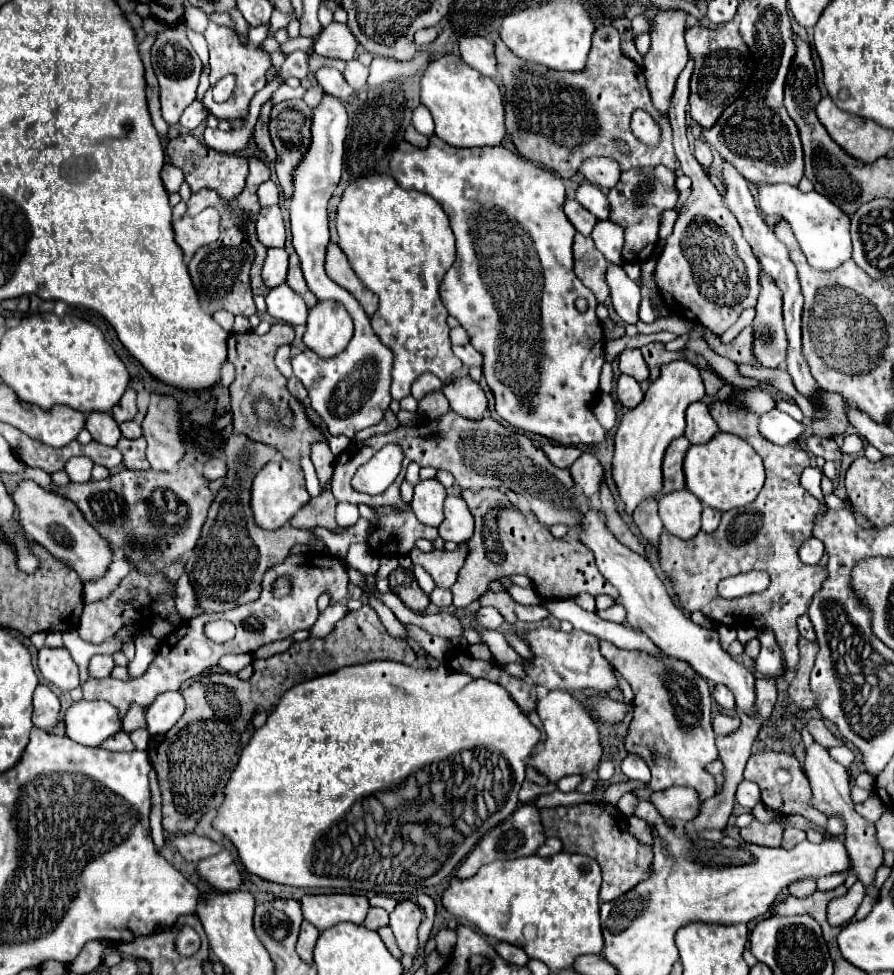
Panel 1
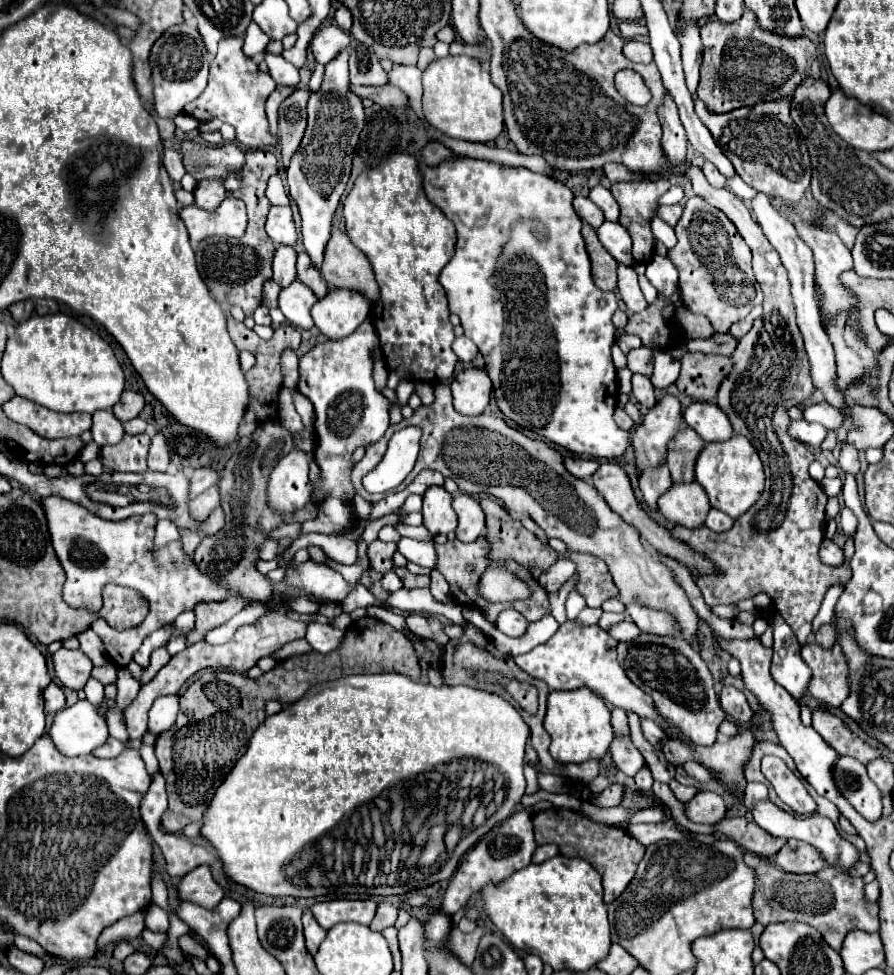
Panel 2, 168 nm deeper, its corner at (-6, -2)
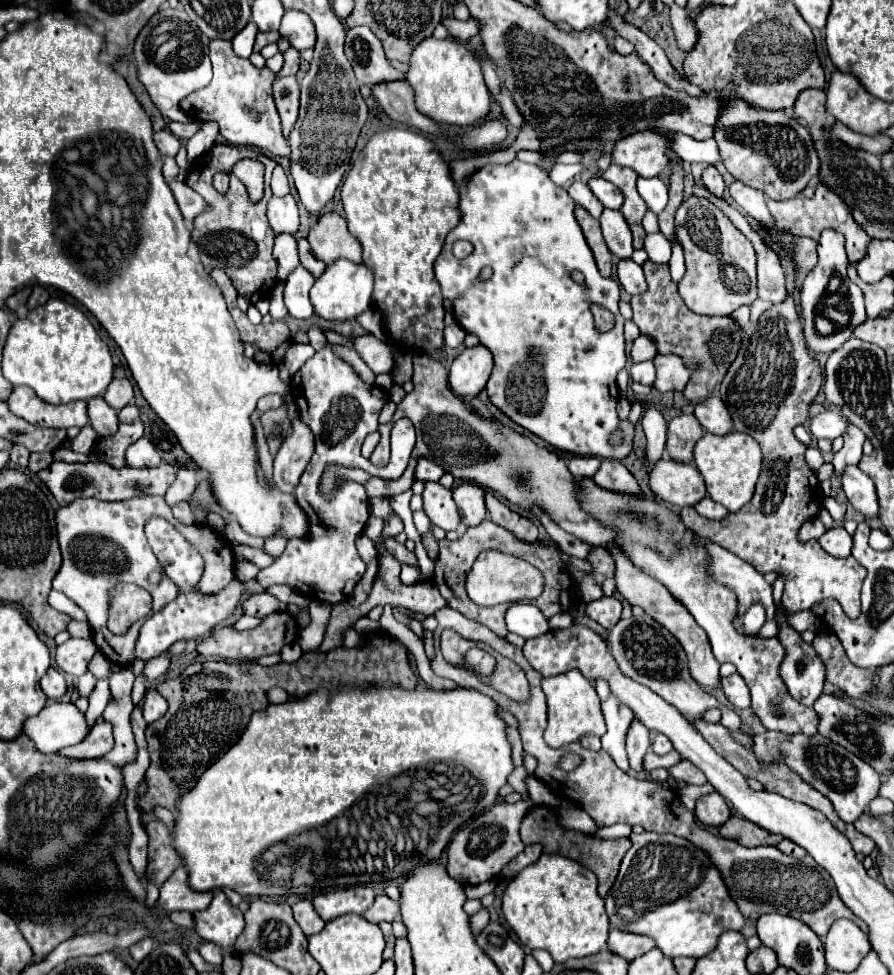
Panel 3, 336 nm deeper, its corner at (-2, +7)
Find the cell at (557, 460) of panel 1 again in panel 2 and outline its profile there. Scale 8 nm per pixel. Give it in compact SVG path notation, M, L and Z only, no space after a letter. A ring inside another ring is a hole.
M567 457L567 459L565 459L565 469L567 469L573 477L589 481L591 475L599 469L599 461L597 461L597 459L583 459L583 457Z

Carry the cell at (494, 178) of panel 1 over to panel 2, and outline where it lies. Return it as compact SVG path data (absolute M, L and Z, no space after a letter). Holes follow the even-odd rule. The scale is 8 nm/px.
M465 157L465 159L443 161L439 167L425 167L423 165L421 169L425 173L427 199L433 205L437 205L445 215L449 215L453 219L455 229L457 229L455 255L443 267L443 271L439 275L439 283L443 285L443 289L447 293L449 311L457 313L459 319L461 319L465 337L469 337L485 357L485 371L489 373L489 377L493 381L495 399L497 399L497 405L499 405L501 413L505 417L509 417L511 421L515 421L519 427L531 427L533 433L549 439L555 445L561 445L563 449L567 449L571 453L591 455L591 457L597 457L597 459L621 457L625 453L627 445L629 445L631 433L619 429L617 423L613 421L613 411L617 407L619 389L617 389L617 369L615 369L613 359L611 359L611 347L615 343L615 325L611 323L611 317L617 311L617 295L615 295L615 291L601 291L593 283L591 259L587 255L585 241L581 237L581 217L577 215L577 211L571 205L573 193L557 179L533 173L529 169L523 169L523 167L507 167L507 165L491 163L491 161L485 161L485 159ZM527 227L531 227L531 235L523 235L525 231L529 231ZM601 299L607 301L605 307L599 305Z

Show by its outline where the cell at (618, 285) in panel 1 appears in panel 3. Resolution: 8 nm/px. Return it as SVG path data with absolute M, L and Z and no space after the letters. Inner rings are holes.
M631 258L619 260L619 264L617 264L617 276L619 276L621 286L623 286L631 296L643 294L645 288L647 288L641 266L635 264Z

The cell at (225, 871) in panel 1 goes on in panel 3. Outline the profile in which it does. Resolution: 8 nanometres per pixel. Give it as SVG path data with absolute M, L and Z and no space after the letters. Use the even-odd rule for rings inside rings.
M181 866L161 886L159 906L169 912L175 912L175 910L197 912L197 910L205 910L211 904L211 898L213 898L213 892L193 892L193 888L189 888L187 868Z

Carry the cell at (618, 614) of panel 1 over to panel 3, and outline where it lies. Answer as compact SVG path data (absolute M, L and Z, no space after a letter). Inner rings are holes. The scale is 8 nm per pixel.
M611 596L611 598L599 598L599 600L595 600L595 602L589 602L587 604L587 616L591 618L591 620L595 620L599 626L603 626L603 628L613 628L613 624L619 620L619 616L621 616L621 600L619 598L615 598L615 596Z

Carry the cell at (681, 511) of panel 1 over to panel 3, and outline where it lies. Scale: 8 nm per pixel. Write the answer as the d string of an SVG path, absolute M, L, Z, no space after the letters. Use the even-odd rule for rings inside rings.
M669 458L659 460L659 464L649 474L649 486L653 494L675 506L695 506L707 496L703 476L695 464L679 464Z

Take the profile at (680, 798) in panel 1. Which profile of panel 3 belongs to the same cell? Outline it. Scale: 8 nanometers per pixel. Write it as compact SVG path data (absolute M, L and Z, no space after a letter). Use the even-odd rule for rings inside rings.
M711 792L711 794L705 794L697 800L695 816L705 826L721 826L723 822L729 820L731 810L719 792Z

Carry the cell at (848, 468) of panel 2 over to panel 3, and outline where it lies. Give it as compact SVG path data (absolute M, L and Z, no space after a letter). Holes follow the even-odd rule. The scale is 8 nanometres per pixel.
M857 466L845 468L841 480L843 480L843 490L849 502L865 518L875 518L877 516L877 494L875 494L873 480L867 474L863 474Z

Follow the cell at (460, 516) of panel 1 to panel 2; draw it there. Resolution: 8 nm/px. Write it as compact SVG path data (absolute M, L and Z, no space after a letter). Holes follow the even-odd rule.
M455 495L453 509L459 515L459 527L455 531L457 539L463 543L475 541L485 531L485 513L479 505L479 501L471 495Z

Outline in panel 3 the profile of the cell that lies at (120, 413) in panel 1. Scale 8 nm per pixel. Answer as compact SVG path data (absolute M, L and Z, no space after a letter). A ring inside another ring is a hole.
M127 378L113 380L109 384L109 388L107 388L107 392L105 392L103 398L109 402L111 408L121 410L123 406L127 406L127 404L133 402L133 386L131 386L131 382Z

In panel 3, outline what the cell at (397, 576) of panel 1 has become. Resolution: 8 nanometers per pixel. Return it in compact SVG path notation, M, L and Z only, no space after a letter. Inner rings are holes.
M393 538L385 540L385 548L391 552L391 556L395 556L401 564L409 564L409 566L417 566L417 558L413 552L409 552L403 544L395 542Z

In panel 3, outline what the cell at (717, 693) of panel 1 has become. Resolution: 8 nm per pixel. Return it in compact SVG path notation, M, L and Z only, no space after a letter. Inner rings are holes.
M737 672L731 674L731 676L727 676L727 678L721 678L721 688L723 688L727 700L729 700L735 708L739 708L739 710L749 708L749 704L751 704L749 688L747 688L747 684L743 682L743 678L737 676Z

